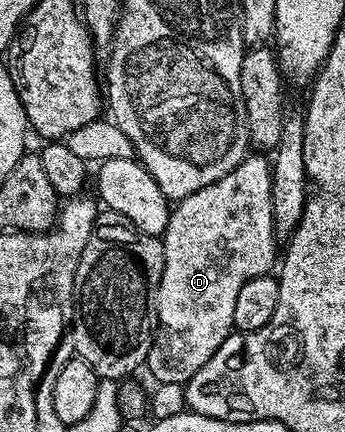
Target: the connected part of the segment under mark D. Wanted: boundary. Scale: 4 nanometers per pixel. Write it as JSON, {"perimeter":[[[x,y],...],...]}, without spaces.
{"perimeter":[[[255,152],[244,160],[242,160],[233,171],[225,178],[221,178],[217,182],[213,182],[209,186],[205,186],[201,190],[197,190],[193,194],[189,194],[184,200],[178,201],[172,207],[171,217],[167,223],[167,229],[162,234],[163,242],[163,273],[159,288],[156,291],[156,310],[159,315],[159,325],[152,340],[152,348],[148,352],[147,361],[145,363],[146,370],[151,371],[151,376],[155,382],[163,383],[179,383],[186,385],[189,378],[193,378],[193,374],[197,374],[197,370],[201,370],[201,366],[205,366],[205,362],[209,362],[209,358],[221,346],[221,342],[225,342],[225,338],[230,336],[235,323],[233,322],[233,309],[237,303],[237,294],[241,291],[241,286],[245,286],[245,282],[249,282],[258,276],[268,275],[276,267],[277,252],[275,256],[275,247],[277,241],[275,239],[275,227],[273,226],[273,198],[271,197],[271,160],[263,157],[262,153]]]}

